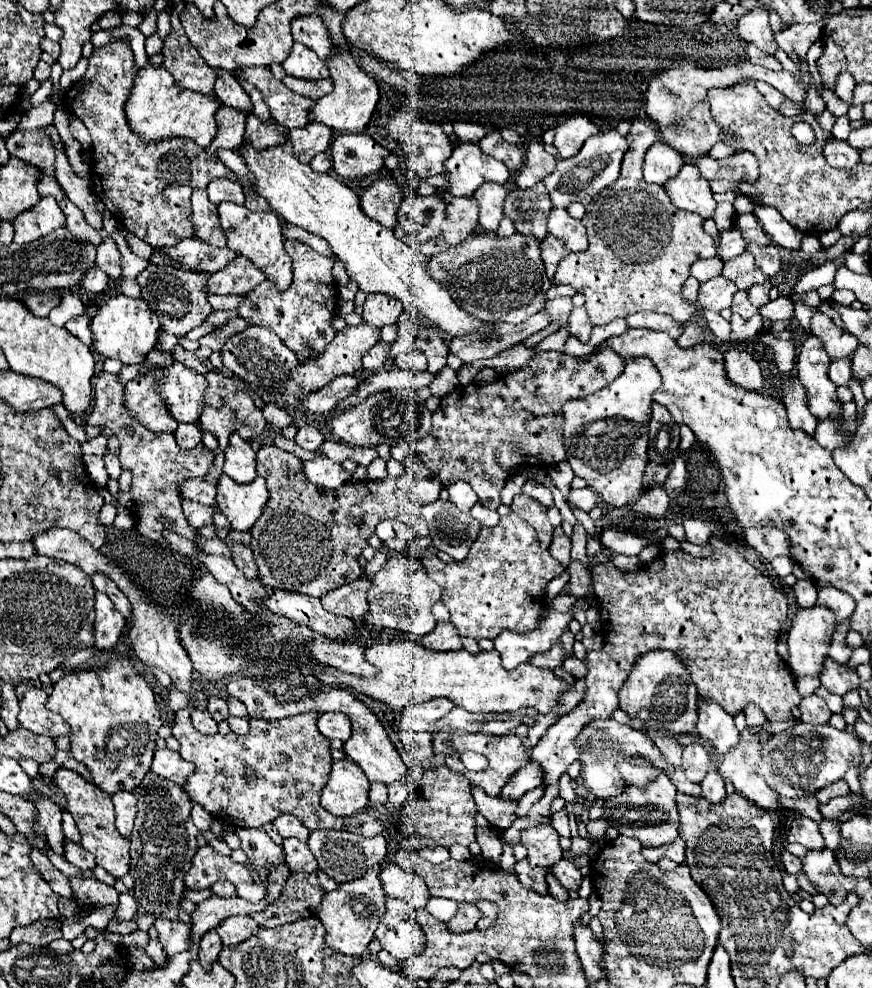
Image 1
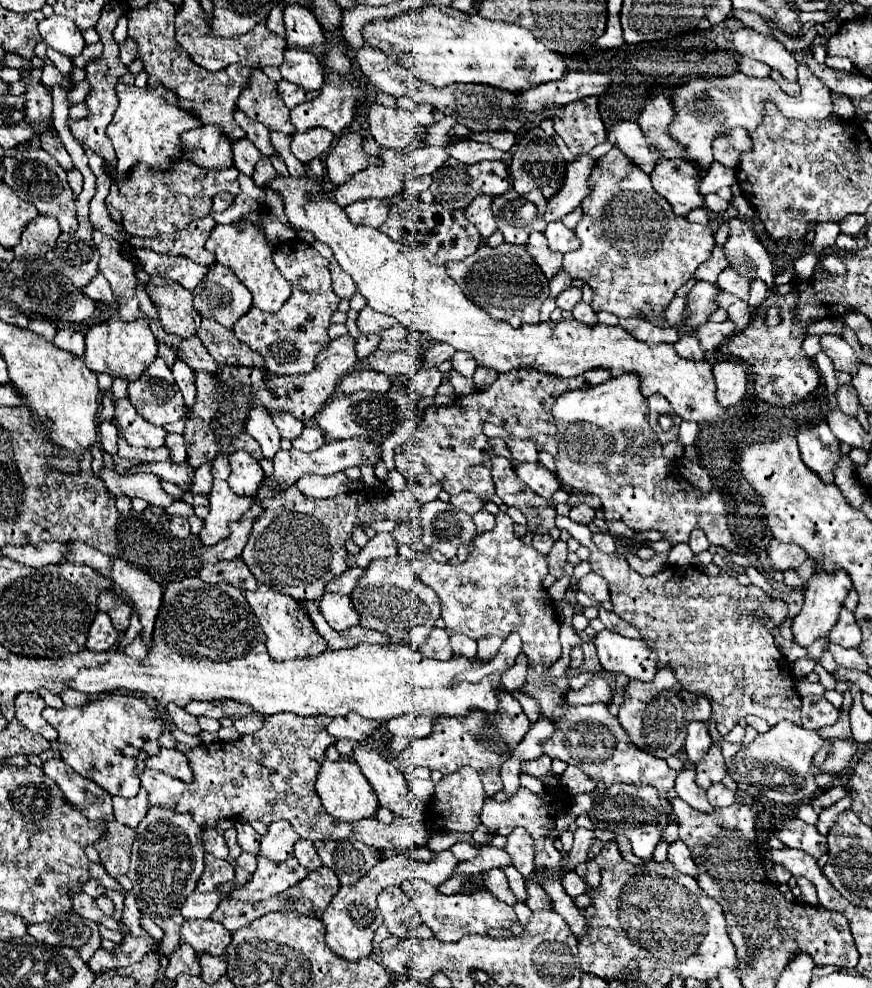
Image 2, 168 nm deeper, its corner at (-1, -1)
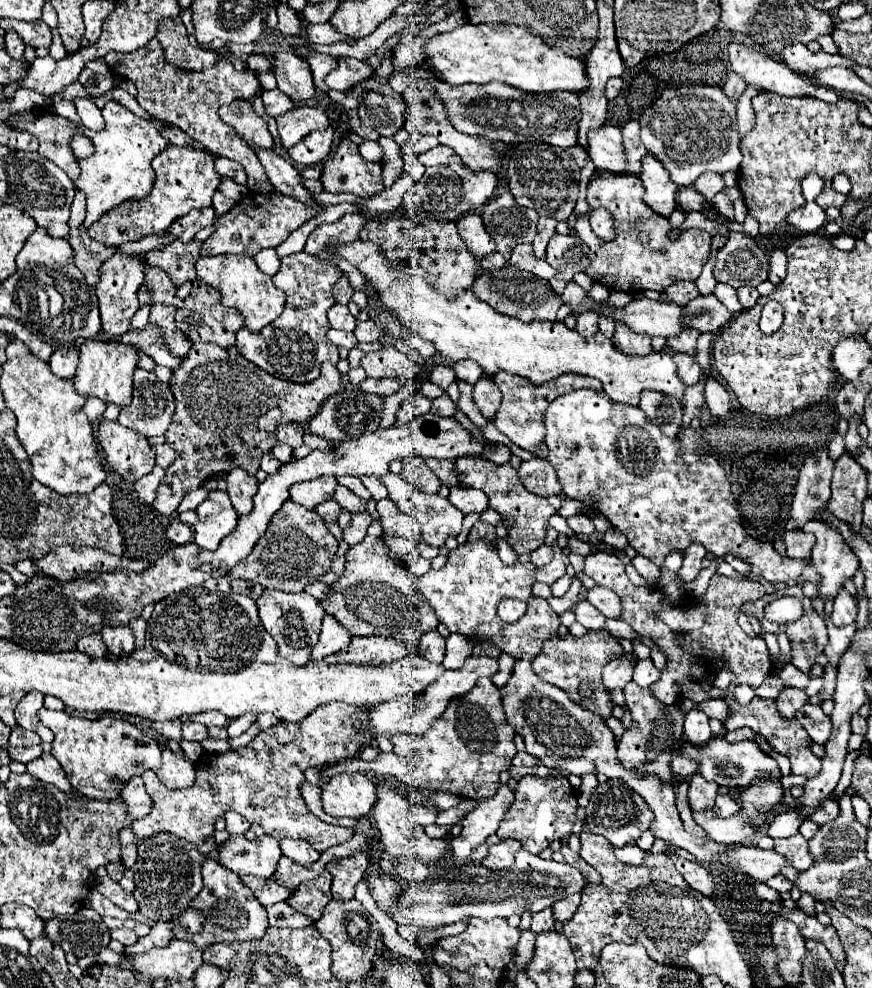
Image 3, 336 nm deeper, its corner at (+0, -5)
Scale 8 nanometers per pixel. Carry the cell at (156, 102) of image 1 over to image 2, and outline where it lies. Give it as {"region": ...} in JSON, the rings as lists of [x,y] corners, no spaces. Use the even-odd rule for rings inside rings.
{"region":[[[118,83],[116,93],[120,95],[120,105],[106,129],[118,157],[116,173],[108,171],[108,175],[116,181],[124,179],[128,169],[134,167],[138,161],[144,161],[152,169],[168,169],[170,157],[178,157],[180,149],[184,149],[184,145],[180,145],[180,135],[188,129],[202,127],[202,121],[190,109],[184,109],[176,95],[162,85],[138,89],[136,85]]]}

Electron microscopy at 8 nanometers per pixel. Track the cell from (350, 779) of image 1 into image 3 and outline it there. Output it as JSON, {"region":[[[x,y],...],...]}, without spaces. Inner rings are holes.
{"region":[[[341,773],[323,787],[323,811],[331,817],[363,817],[377,801],[375,785],[365,773]]]}

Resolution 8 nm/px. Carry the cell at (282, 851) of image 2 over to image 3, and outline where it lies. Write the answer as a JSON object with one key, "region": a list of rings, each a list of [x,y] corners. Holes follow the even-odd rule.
{"region":[[[229,835],[217,849],[217,861],[239,877],[271,877],[281,859],[279,837],[263,835],[249,841],[245,835]]]}

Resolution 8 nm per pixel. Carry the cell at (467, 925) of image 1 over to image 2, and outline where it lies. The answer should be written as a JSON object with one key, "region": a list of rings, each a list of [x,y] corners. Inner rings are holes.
{"region":[[[406,879],[400,887],[414,901],[416,909],[422,915],[422,923],[426,923],[434,931],[434,937],[440,941],[458,941],[466,933],[486,933],[492,927],[510,929],[512,923],[516,921],[514,909],[498,901],[488,889],[480,889],[478,893],[472,893],[472,895],[456,893],[448,897],[422,879]]]}

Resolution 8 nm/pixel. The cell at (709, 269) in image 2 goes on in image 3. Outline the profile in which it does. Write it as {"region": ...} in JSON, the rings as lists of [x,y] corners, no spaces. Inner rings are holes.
{"region":[[[681,281],[681,283],[675,283],[671,287],[667,287],[661,297],[663,301],[667,303],[675,303],[675,305],[687,305],[691,299],[695,299],[699,295],[695,283],[689,283],[689,281]]]}

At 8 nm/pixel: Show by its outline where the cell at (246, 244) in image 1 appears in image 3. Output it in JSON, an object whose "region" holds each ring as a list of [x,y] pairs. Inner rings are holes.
{"region":[[[215,255],[215,257],[199,257],[197,265],[197,279],[205,285],[217,289],[221,293],[221,305],[229,309],[237,309],[251,333],[259,333],[265,325],[275,321],[285,307],[285,293],[277,289],[269,275],[261,273],[255,265],[253,257],[247,255]]]}

